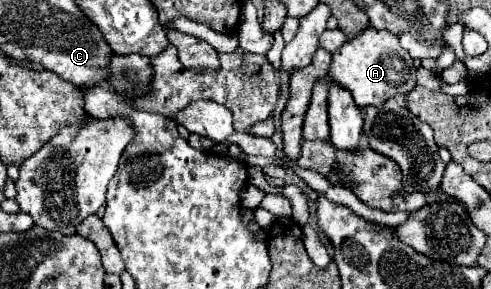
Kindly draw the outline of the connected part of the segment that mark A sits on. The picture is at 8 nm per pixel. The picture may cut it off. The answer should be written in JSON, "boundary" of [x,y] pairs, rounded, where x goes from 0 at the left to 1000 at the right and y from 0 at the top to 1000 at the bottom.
{"boundary":[[[749,93],[729,128],[701,149],[676,190],[668,273],[705,301],[717,322],[729,370],[745,370],[745,363],[770,370],[794,336],[802,336],[807,322],[827,329],[831,315],[839,315],[847,294],[847,246],[839,225],[839,197],[831,190],[827,170],[815,163],[807,121]]]}

